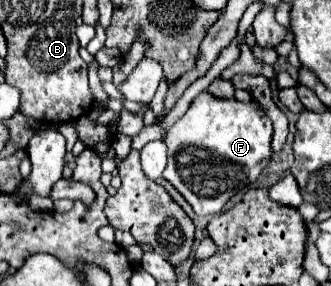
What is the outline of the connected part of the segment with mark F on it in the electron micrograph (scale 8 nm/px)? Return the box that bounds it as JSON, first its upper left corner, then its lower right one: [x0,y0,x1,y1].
[164,92,272,216]

